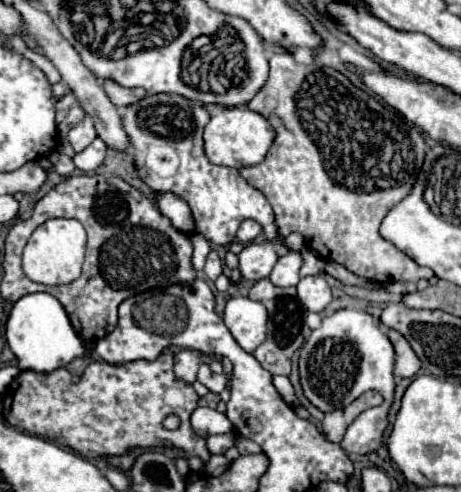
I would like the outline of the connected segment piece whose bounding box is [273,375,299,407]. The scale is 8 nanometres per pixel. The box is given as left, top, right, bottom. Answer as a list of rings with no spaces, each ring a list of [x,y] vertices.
[[[273,376],[273,384],[287,404],[293,407],[299,406],[299,403],[296,401],[294,388],[287,376]]]

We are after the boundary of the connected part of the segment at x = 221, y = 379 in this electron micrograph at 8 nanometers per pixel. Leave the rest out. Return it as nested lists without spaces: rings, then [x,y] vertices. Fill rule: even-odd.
[[[202,364],[198,370],[198,382],[202,382],[212,394],[220,394],[228,386],[228,378],[224,374],[214,374],[208,364]]]

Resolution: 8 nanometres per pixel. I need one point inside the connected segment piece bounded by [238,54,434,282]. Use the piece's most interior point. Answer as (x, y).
(330, 174)

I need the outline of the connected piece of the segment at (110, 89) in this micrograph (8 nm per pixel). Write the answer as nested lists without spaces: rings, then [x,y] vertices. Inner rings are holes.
[[[104,80],[104,90],[116,106],[130,106],[130,104],[140,102],[146,96],[146,92],[142,88],[122,88],[110,80]]]

